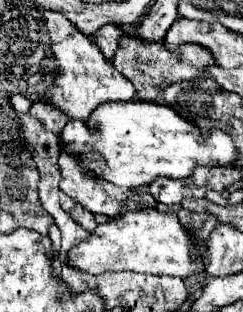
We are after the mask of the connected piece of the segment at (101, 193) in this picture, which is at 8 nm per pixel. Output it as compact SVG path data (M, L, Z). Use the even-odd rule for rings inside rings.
M61 152L59 156L59 168L61 190L83 208L93 214L105 214L109 218L117 218L123 212L131 190L85 176L85 170L77 164L77 160L73 156L67 156L65 152Z

